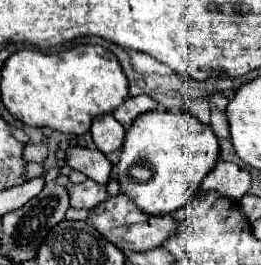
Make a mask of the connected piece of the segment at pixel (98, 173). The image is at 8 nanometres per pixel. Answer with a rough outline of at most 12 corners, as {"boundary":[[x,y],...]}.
{"boundary":[[68,148],[66,164],[108,184],[112,164],[100,150]]}

